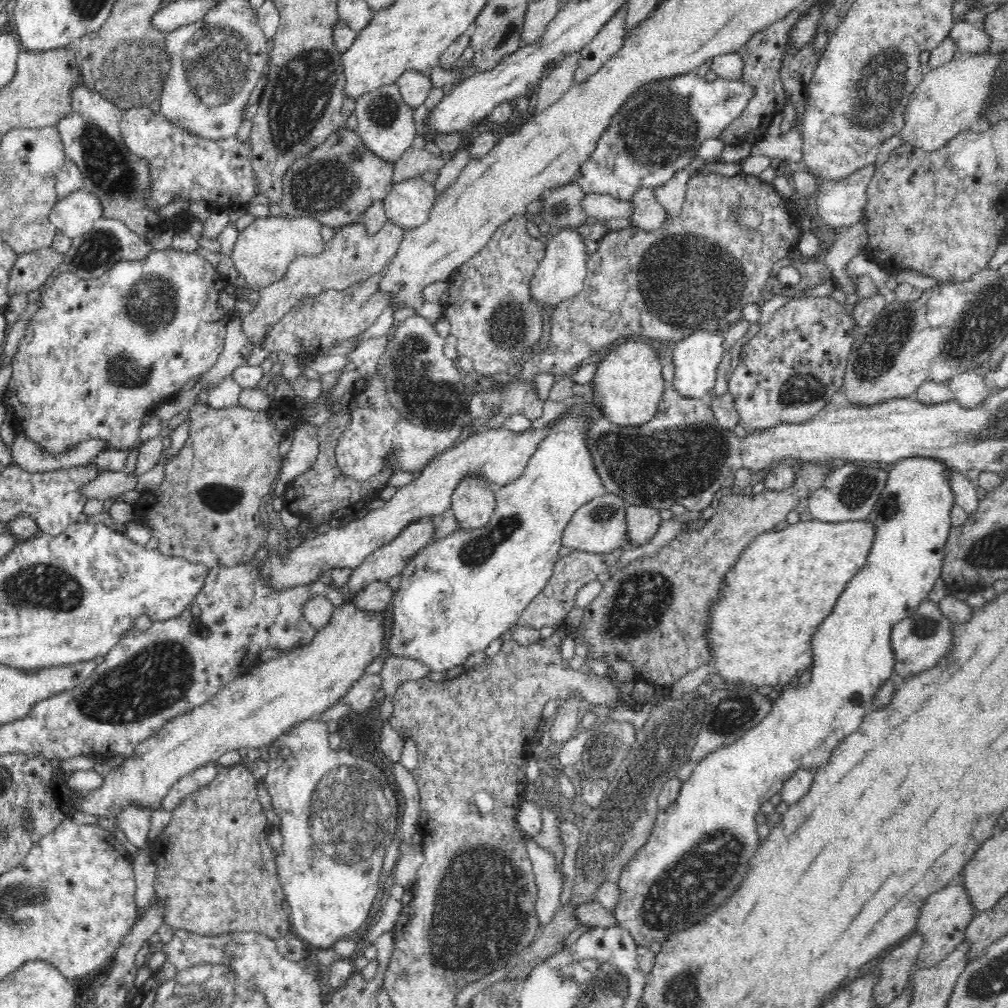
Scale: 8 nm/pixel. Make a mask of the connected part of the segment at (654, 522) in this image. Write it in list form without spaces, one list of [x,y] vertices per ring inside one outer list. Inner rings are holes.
[[[626,505],[627,538],[630,545],[646,545],[655,536],[662,518],[660,510],[648,506]]]

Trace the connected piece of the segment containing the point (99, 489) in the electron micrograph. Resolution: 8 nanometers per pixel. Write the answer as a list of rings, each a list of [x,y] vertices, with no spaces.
[[[104,471],[96,475],[94,480],[78,488],[78,493],[89,501],[94,500],[116,500],[120,499],[124,493],[134,491],[138,484],[138,477],[124,472]]]

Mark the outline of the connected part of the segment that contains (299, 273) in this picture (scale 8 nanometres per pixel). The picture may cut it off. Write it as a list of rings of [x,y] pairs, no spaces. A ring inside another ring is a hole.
[[[361,222],[335,229],[334,237],[325,244],[324,252],[315,256],[306,256],[299,263],[291,262],[284,277],[260,289],[257,306],[241,322],[242,332],[255,347],[262,347],[266,338],[266,327],[273,325],[294,303],[304,297],[309,301],[318,291],[326,288],[344,290],[354,282],[362,282],[366,277],[384,269],[392,260],[392,254],[399,248],[401,232],[388,224],[382,226],[374,236],[365,232]]]

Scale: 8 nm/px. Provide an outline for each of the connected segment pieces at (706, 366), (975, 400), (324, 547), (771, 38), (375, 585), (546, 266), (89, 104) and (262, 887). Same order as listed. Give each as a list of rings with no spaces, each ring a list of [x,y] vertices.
[[[699,331],[678,341],[672,352],[674,377],[672,387],[684,398],[706,399],[714,388],[718,365],[723,356],[723,336],[720,332]]]
[[[972,371],[956,374],[947,385],[950,387],[955,401],[963,407],[978,406],[988,397],[988,386],[986,386],[983,376]]]
[[[558,418],[552,419],[544,428],[530,428],[525,431],[512,432],[506,429],[486,429],[480,432],[467,433],[457,444],[442,451],[432,462],[428,463],[421,471],[416,473],[416,477],[410,484],[400,486],[394,496],[388,501],[379,503],[379,508],[371,510],[364,518],[330,528],[322,534],[316,536],[304,537],[296,546],[285,549],[283,553],[278,551],[268,554],[264,560],[260,560],[260,556],[254,556],[252,559],[255,564],[252,566],[253,574],[257,574],[257,578],[269,586],[271,590],[288,590],[296,586],[306,586],[312,584],[316,580],[320,580],[322,574],[334,570],[334,568],[351,568],[355,569],[370,555],[374,550],[378,550],[380,546],[392,542],[396,535],[404,530],[408,524],[424,518],[424,516],[442,516],[446,512],[446,508],[451,505],[451,496],[454,488],[458,486],[458,482],[468,473],[482,473],[487,480],[495,485],[495,488],[507,486],[510,482],[516,481],[523,473],[524,467],[528,464],[528,459],[534,454],[538,448],[538,444],[552,432],[552,428],[558,424]]]
[[[804,7],[792,10],[789,16],[783,20],[776,21],[764,32],[754,36],[737,54],[742,58],[744,68],[741,82],[754,90],[750,100],[746,103],[744,110],[725,129],[722,134],[718,134],[718,139],[722,143],[732,144],[740,140],[748,140],[754,143],[752,134],[761,136],[766,132],[767,124],[774,113],[781,110],[785,103],[784,88],[779,76],[783,55],[786,52],[788,42],[791,40],[792,32],[797,28],[799,21],[803,18]]]
[[[374,581],[360,589],[356,594],[350,594],[349,597],[354,608],[374,615],[384,612],[392,600],[392,595],[392,589],[387,582]]]
[[[572,228],[552,236],[545,242],[545,255],[530,280],[529,297],[535,306],[552,308],[578,294],[585,281],[586,246],[584,238]]]
[[[76,82],[69,88],[69,106],[69,113],[60,117],[56,124],[63,139],[65,154],[80,167],[82,188],[98,195],[104,206],[104,216],[123,222],[142,237],[152,229],[181,231],[182,224],[176,220],[177,213],[160,219],[158,211],[150,212],[141,205],[147,195],[147,168],[144,161],[128,152],[122,141],[119,122],[124,110],[113,102],[108,102],[103,94],[86,87],[82,82]]]
[[[246,762],[236,764],[232,767],[222,767],[218,770],[217,776],[204,787],[196,790],[190,797],[184,799],[173,811],[170,823],[163,829],[159,836],[158,844],[156,844],[156,852],[154,852],[154,844],[151,844],[151,858],[154,858],[156,867],[156,878],[154,880],[155,898],[154,900],[164,908],[162,920],[164,924],[168,924],[174,930],[184,928],[186,930],[210,936],[211,934],[229,934],[239,933],[246,930],[256,930],[266,933],[273,939],[284,936],[291,930],[291,920],[288,911],[284,910],[284,902],[286,902],[286,893],[280,883],[278,876],[278,863],[276,852],[268,842],[268,834],[273,829],[266,818],[264,809],[260,805],[258,799],[258,781],[253,777],[250,766]]]

